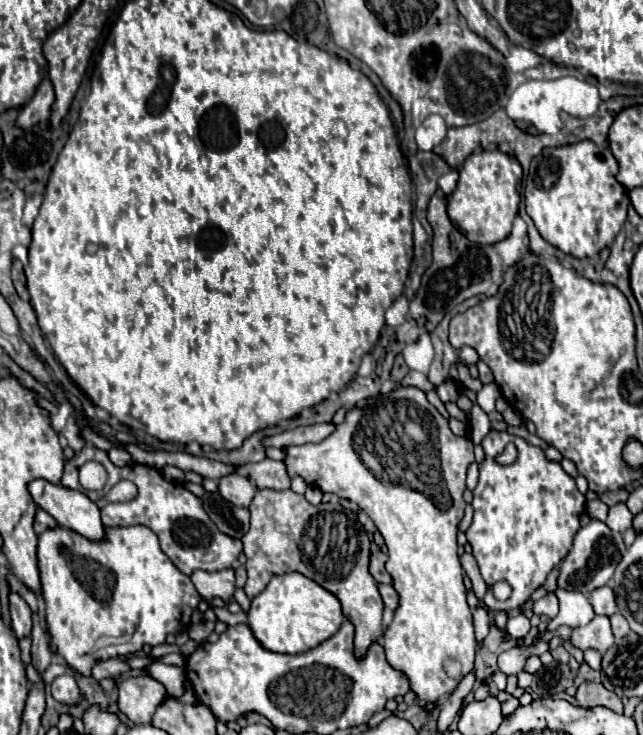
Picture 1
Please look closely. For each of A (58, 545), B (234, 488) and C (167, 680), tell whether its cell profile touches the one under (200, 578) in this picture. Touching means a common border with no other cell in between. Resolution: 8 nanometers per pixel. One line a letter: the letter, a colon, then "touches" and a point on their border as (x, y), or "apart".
A: touches (195, 587)
B: apart
C: apart

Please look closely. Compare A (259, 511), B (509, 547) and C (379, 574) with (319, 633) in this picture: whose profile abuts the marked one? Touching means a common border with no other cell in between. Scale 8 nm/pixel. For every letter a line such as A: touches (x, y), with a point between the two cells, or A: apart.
A: touches (310, 579)
B: apart
C: apart

